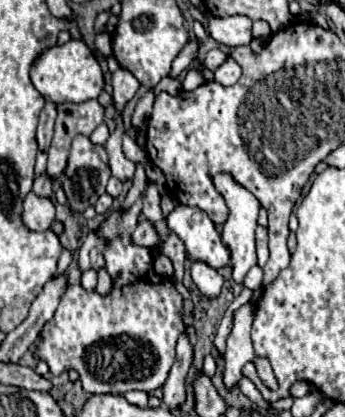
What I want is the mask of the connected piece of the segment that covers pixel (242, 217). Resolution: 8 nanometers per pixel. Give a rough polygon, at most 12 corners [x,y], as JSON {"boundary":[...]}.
{"boundary":[[230,175],[214,177],[230,215],[222,241],[234,283],[256,265],[260,203]]}

